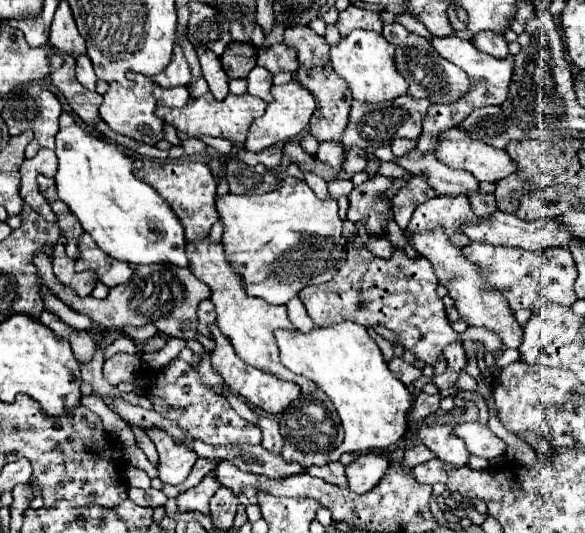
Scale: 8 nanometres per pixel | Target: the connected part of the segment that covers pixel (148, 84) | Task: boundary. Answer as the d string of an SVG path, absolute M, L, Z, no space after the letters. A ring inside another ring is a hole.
M138 73L132 87L122 87L116 81L110 83L110 89L104 93L104 103L100 105L100 117L102 117L102 121L106 121L106 125L112 131L116 131L120 135L128 135L128 137L136 139L138 143L154 145L156 141L162 139L162 125L164 125L164 121L154 115L158 99L162 99L164 105L168 105L168 107L184 107L190 101L190 93L186 87L162 89L150 77Z

